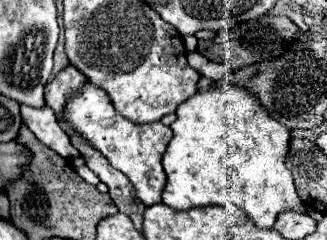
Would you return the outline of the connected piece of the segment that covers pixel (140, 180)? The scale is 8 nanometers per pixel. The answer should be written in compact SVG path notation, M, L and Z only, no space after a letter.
M88 81L68 97L66 109L62 111L62 119L84 141L90 141L90 145L96 147L114 169L122 171L132 181L138 199L146 207L160 203L160 193L166 183L166 175L162 169L162 155L172 139L170 127L162 125L160 121L140 125L140 123L132 123L132 121L124 119L112 107L110 97L100 87L88 83Z

